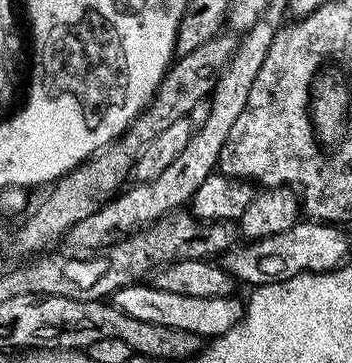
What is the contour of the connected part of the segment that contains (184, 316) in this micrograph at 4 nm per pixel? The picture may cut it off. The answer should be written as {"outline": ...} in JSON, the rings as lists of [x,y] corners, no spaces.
{"outline":[[[141,282],[119,288],[113,292],[110,300],[122,314],[138,318],[138,322],[158,322],[158,326],[174,326],[174,330],[190,330],[205,338],[215,338],[226,334],[240,323],[245,315],[243,303],[236,301],[235,295],[222,298],[186,298],[186,294],[170,294],[166,290],[153,288],[151,283]]]}

